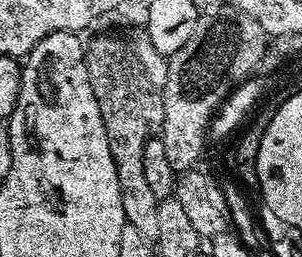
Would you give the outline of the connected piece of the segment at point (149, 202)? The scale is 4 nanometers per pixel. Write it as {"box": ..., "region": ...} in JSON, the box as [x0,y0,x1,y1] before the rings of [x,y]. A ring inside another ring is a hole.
{"box":[86,31,168,241],"region":[[[147,31],[128,32],[125,36],[96,36],[86,44],[86,59],[90,82],[94,86],[94,98],[98,98],[98,110],[102,114],[102,122],[106,126],[106,138],[110,142],[110,154],[118,170],[118,186],[122,194],[124,219],[140,233],[146,234],[150,241],[158,238],[158,206],[154,190],[146,183],[142,167],[142,150],[146,150],[146,142],[153,139],[154,133],[164,126],[164,87],[168,62],[165,56],[154,50],[154,42],[150,42]]]}

